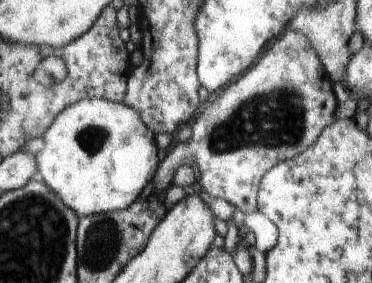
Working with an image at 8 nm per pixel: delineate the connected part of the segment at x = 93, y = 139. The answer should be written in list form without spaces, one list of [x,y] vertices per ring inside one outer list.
[[[99,98],[78,101],[64,109],[41,137],[44,147],[35,156],[37,178],[78,217],[127,209],[141,197],[158,170],[155,135],[144,126],[138,113],[123,103]]]

